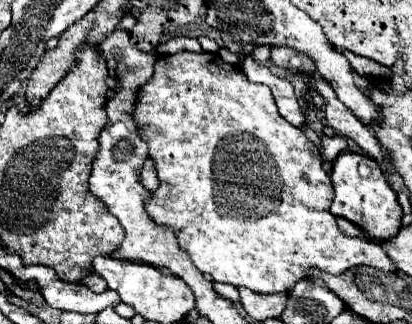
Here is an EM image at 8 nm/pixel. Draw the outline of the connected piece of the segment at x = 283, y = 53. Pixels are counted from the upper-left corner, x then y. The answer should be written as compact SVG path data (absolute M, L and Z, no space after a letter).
M272 48L272 56L270 56L270 62L280 66L280 68L288 68L288 62L292 56L296 56L298 52L292 50L292 48Z

